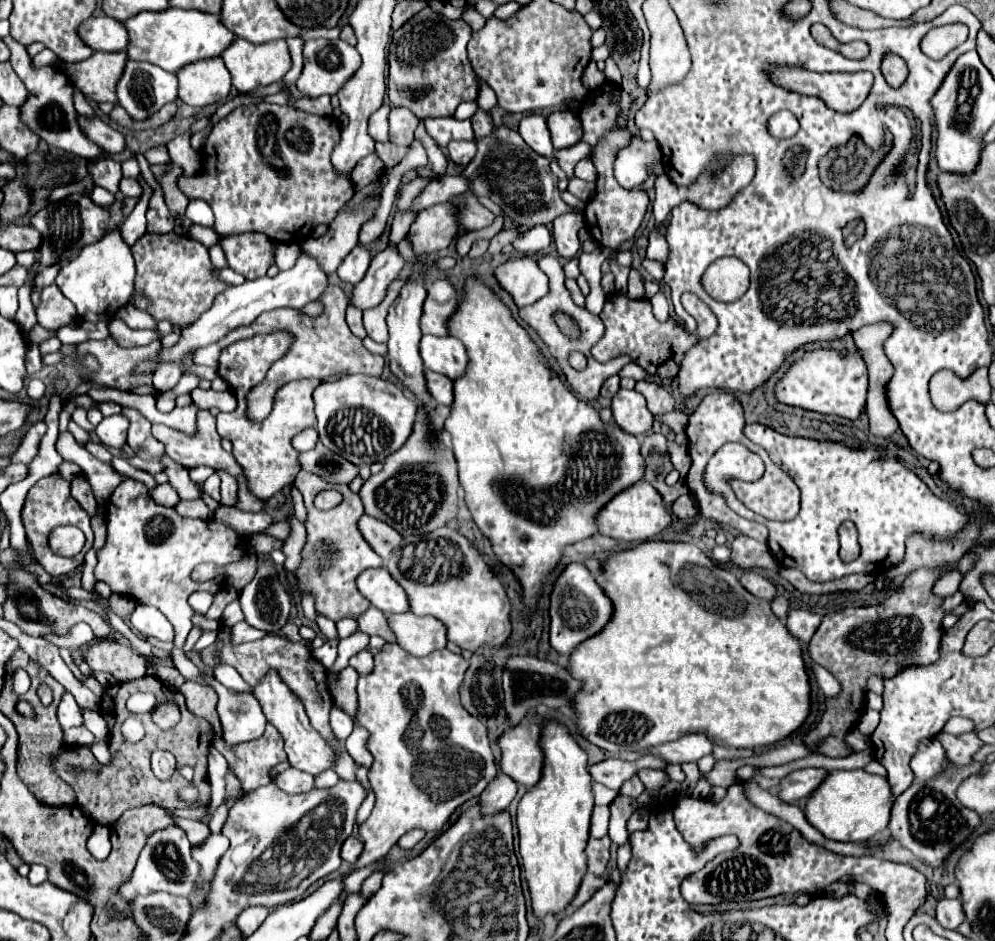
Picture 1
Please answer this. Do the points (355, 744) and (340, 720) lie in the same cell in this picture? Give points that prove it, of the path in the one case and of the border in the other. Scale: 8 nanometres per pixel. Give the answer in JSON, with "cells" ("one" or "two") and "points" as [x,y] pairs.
{"cells":"two","points":[[343,742],[351,735],[351,732],[354,730],[355,722]]}

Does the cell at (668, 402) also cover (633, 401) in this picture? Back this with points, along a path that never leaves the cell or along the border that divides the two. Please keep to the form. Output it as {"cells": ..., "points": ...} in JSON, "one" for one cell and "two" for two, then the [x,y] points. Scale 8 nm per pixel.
{"cells":"two","points":[[634,389],[637,392],[640,392],[645,397],[647,408],[649,408],[649,410],[655,416]]}

